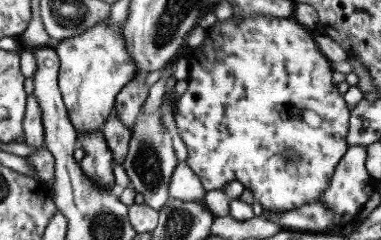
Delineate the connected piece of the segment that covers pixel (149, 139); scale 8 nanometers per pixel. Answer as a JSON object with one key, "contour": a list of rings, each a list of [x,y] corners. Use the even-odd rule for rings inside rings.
{"contour":[[[144,106],[134,117],[134,127],[129,130],[130,138],[124,161],[121,166],[128,176],[129,184],[138,194],[142,194],[145,205],[154,211],[162,209],[165,206],[168,197],[168,183],[174,167],[176,167],[176,155],[172,148],[171,137],[174,135],[162,127],[160,123],[160,108],[152,113],[146,113]]]}

